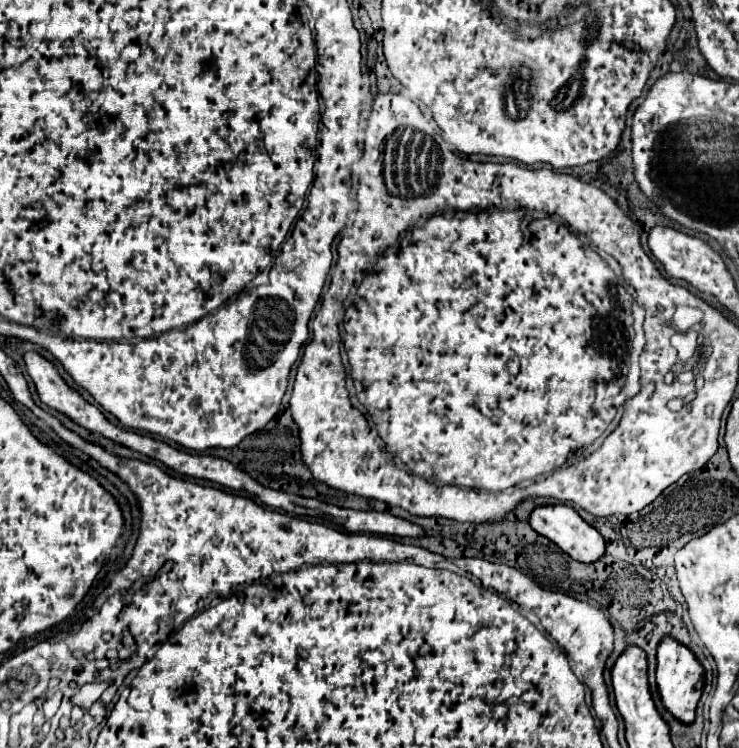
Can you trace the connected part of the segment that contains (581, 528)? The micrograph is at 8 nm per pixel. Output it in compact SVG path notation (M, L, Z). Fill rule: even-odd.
M544 504L544 506L536 506L530 516L528 516L530 526L550 538L554 544L558 544L558 548L562 552L566 552L568 556L572 556L578 562L596 562L602 554L604 554L604 538L598 534L598 530L590 524L586 524L578 512L566 504Z

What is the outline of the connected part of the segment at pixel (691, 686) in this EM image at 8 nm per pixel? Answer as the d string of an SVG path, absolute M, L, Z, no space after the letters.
M666 636L662 640L662 644L658 644L656 678L658 678L660 706L664 706L680 722L692 722L694 720L696 704L698 704L698 700L702 696L702 682L700 682L702 672L704 672L704 668L698 662L698 658L694 656L694 652L690 648L686 648L684 644L680 644L676 638Z

